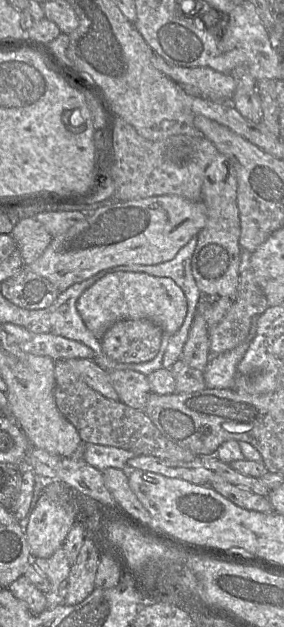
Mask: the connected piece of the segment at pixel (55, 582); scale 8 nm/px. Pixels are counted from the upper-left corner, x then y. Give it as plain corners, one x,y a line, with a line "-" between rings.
63,547
47,558
32,558
36,568
49,580
50,590
46,593
47,608
63,604
68,583
70,562

